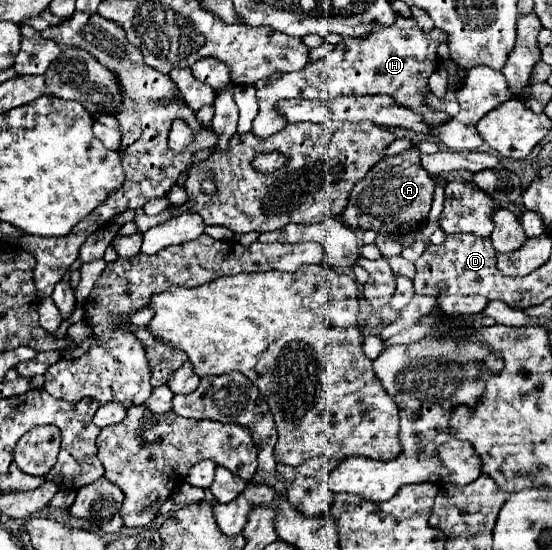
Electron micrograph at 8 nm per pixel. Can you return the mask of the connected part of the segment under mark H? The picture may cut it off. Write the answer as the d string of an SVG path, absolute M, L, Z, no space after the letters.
M396 16L396 24L390 28L378 26L368 38L364 40L352 40L346 38L342 44L338 44L326 58L308 62L304 70L282 74L280 78L270 78L264 88L256 92L260 112L254 118L252 134L260 138L268 138L270 134L280 132L286 125L286 119L276 111L278 100L286 98L306 98L306 100L322 100L330 102L332 98L356 94L386 94L392 96L400 106L410 108L424 116L424 120L430 126L448 122L450 116L444 112L436 112L430 106L424 104L424 96L428 92L428 78L438 66L438 44L446 42L446 34L442 30L422 32L416 26L414 18L402 18Z

